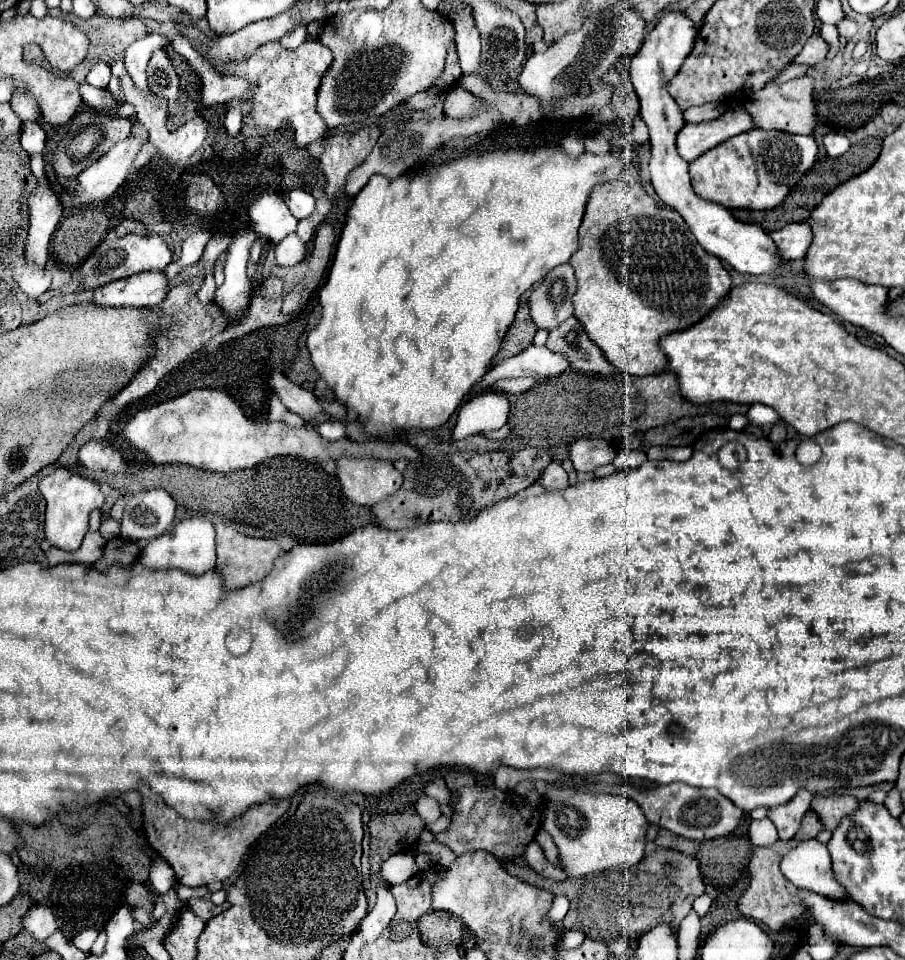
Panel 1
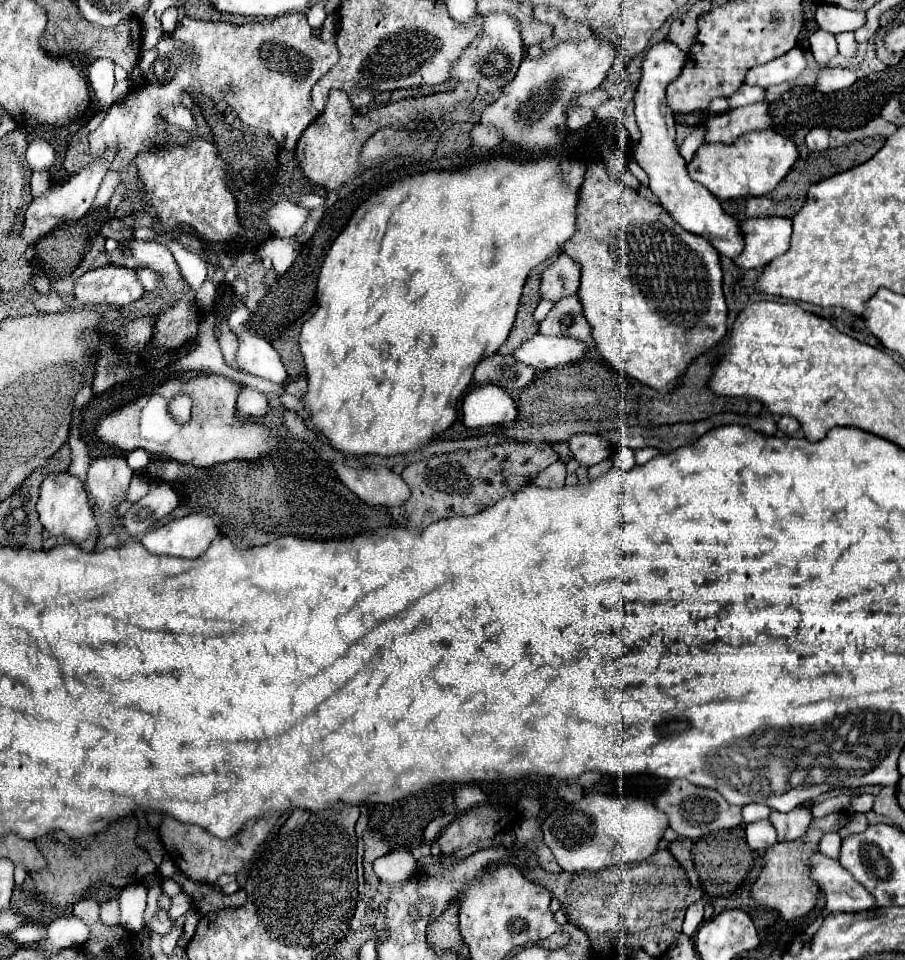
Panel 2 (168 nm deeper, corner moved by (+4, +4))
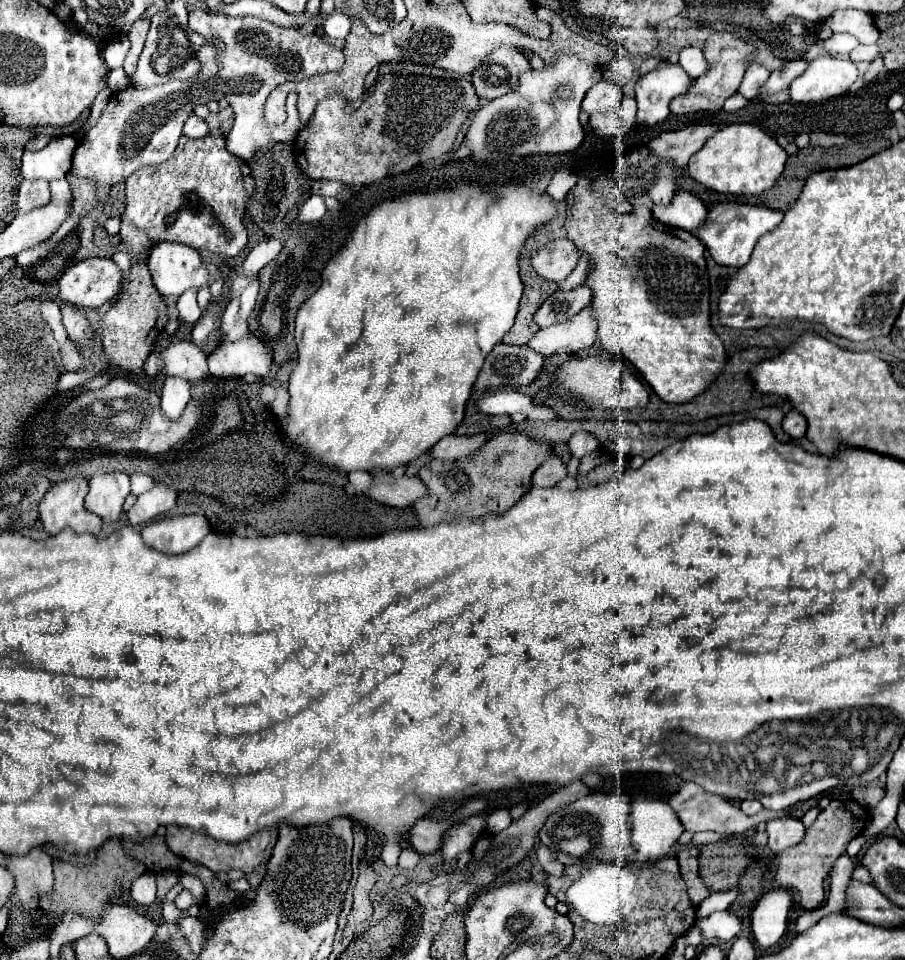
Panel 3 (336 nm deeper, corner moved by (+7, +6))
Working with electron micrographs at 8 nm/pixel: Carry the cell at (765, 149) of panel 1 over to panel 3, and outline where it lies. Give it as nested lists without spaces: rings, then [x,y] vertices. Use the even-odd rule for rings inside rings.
[[[728,124],[718,130],[688,162],[688,176],[720,194],[762,194],[776,184],[786,164],[786,150],[752,124]]]

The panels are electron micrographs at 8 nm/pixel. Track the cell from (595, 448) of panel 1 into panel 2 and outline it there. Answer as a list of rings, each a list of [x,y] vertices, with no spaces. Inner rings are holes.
[[[575,434],[569,438],[569,448],[573,458],[581,466],[595,466],[601,460],[607,460],[611,454],[611,444],[597,434]]]

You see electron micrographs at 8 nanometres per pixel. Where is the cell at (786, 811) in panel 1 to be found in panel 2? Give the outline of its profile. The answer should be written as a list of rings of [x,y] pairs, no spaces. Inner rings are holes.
[[[795,808],[791,812],[771,812],[769,822],[775,826],[777,830],[777,840],[779,842],[791,842],[801,838],[811,822],[811,810],[809,808]]]

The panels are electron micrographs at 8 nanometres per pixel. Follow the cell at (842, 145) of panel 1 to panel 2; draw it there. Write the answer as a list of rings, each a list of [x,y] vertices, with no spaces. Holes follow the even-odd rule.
[[[813,128],[805,136],[809,150],[827,150],[829,148],[829,132],[825,128]]]

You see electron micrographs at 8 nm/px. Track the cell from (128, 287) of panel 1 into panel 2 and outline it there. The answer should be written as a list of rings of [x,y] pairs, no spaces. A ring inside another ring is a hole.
[[[101,266],[85,272],[73,284],[73,296],[85,306],[125,306],[143,296],[137,272],[119,266]]]

